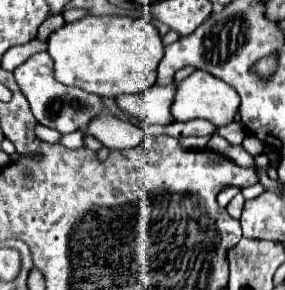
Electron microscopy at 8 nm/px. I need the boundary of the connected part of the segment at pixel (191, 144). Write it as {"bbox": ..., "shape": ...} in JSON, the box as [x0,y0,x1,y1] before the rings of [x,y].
{"bbox":[179,135,211,149],"shape":[[[209,135],[207,137],[181,137],[179,143],[183,147],[189,147],[189,149],[203,149],[209,143],[209,139],[211,139]]]}

